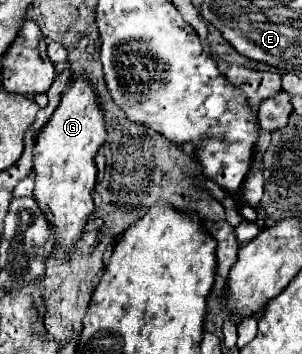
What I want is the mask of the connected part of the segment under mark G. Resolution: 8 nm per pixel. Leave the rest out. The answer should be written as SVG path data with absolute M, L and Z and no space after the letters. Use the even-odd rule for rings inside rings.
M86 76L74 78L34 144L34 198L54 226L56 244L62 248L70 248L74 244L94 208L90 196L98 172L94 156L106 142L106 136L104 110L98 104L94 84L86 80Z

